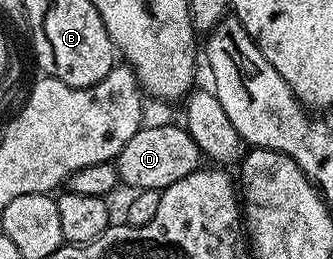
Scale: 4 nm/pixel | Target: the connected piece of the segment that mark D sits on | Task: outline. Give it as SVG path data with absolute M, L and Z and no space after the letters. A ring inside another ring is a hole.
M144 125L120 150L115 164L121 184L129 183L132 189L161 192L165 187L174 185L174 181L182 181L182 177L194 173L201 166L200 159L202 160L200 148L188 136L183 126L148 127Z

